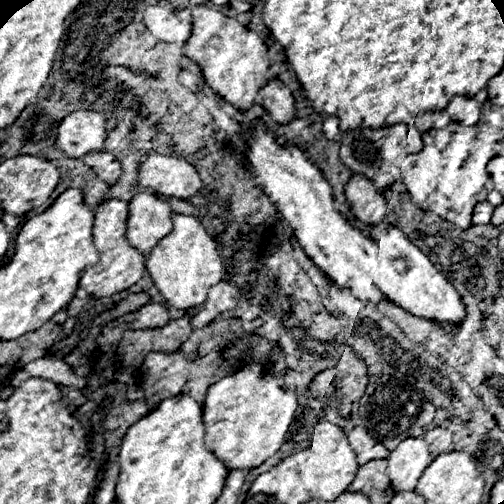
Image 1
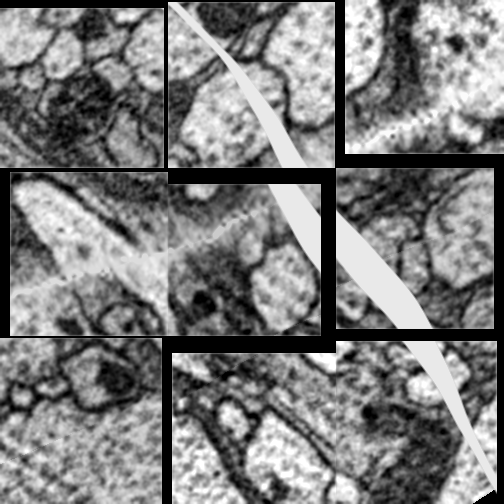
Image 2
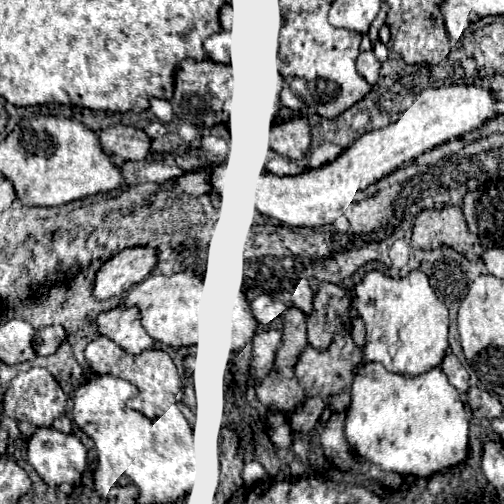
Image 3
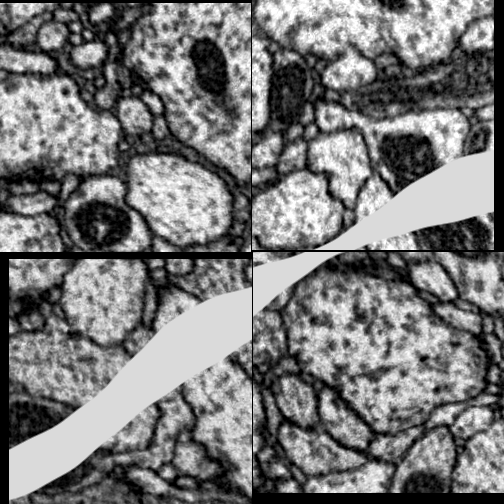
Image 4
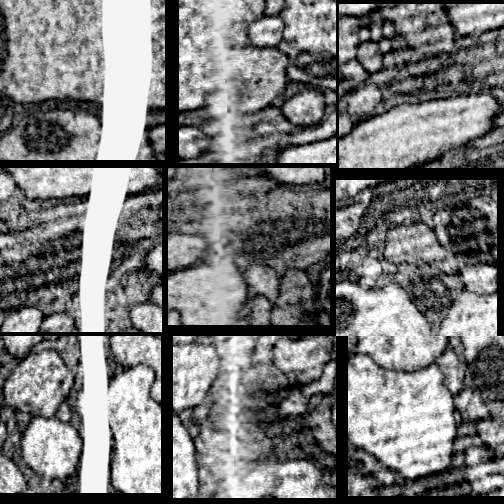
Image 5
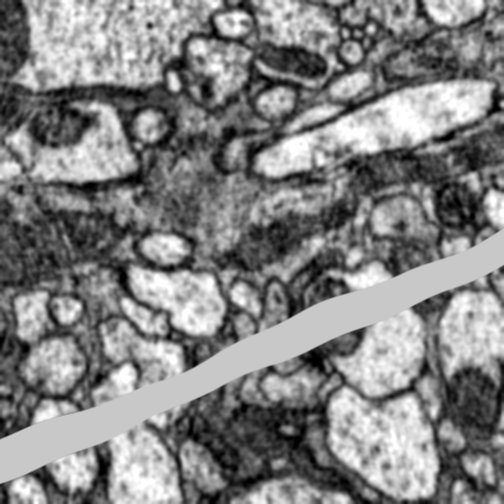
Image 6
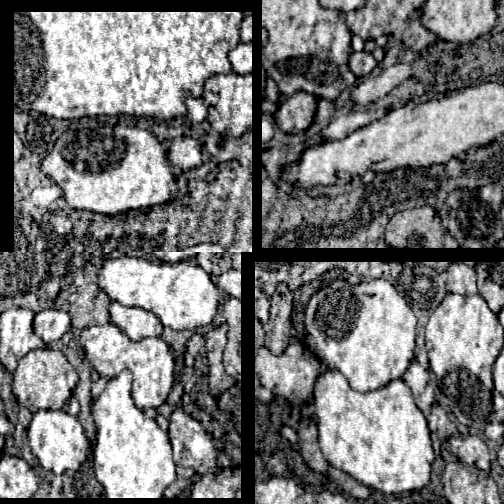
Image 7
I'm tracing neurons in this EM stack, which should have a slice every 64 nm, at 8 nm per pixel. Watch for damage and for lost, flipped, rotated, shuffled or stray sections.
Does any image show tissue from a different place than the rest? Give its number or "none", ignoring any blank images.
4

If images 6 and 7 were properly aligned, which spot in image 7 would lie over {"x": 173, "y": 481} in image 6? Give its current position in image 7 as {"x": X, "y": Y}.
{"x": 166, "y": 460}

